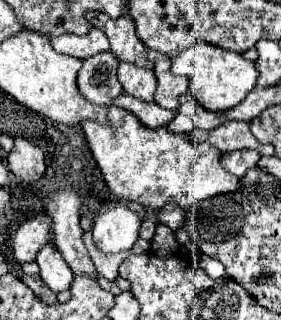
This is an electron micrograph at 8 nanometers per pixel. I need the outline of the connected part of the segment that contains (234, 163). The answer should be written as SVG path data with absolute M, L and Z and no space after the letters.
M237 150L229 151L229 153L223 153L221 156L221 164L223 167L233 173L233 175L245 175L247 169L255 167L257 161L259 161L259 153L256 150Z

